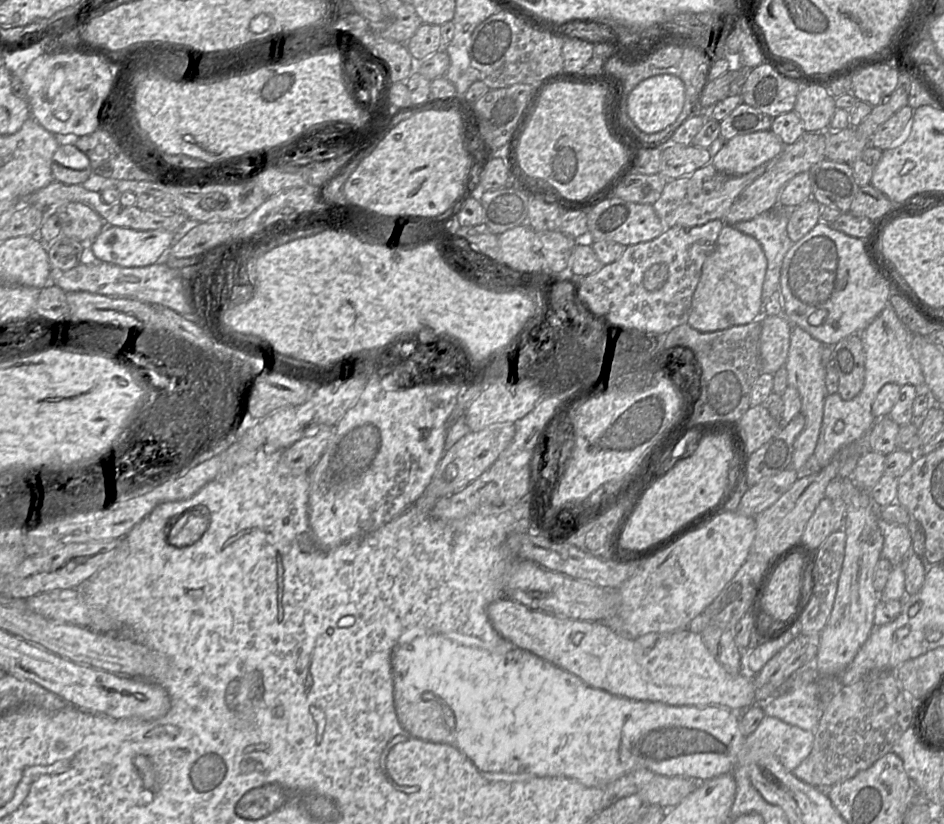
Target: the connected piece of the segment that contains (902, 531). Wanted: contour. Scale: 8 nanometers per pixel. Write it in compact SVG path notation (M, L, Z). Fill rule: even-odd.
M878 520L884 542L881 557L888 559L893 566L901 565L906 556L912 551L913 537L905 525L892 524Z

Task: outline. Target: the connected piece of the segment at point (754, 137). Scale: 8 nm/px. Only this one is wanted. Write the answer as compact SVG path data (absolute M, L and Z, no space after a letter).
M771 130L741 134L728 140L711 163L722 173L741 176L777 158L785 146Z

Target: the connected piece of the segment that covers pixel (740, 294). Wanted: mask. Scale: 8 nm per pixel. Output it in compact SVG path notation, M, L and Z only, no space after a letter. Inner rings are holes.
M726 223L713 252L702 266L687 323L700 332L714 332L746 325L759 319L766 270L767 259L760 243Z

